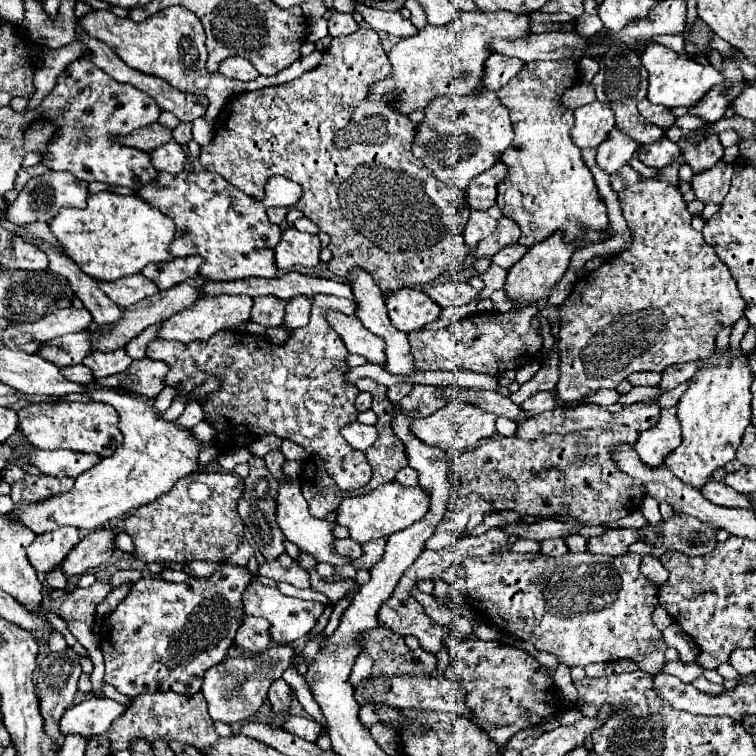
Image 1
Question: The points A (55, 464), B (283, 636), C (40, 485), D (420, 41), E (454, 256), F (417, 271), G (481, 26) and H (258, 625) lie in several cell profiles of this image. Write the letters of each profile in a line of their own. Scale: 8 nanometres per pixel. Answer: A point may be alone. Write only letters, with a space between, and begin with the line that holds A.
A
B
C
D G
E F
H

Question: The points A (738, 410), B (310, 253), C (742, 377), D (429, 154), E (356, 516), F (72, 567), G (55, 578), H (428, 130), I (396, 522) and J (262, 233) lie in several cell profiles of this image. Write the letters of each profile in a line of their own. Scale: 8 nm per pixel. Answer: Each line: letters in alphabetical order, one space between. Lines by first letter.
A C
B
D H
E I
F
G
J

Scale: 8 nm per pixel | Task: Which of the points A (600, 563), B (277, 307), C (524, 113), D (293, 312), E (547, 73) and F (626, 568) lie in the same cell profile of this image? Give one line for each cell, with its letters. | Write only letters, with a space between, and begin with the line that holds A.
A F
B
C E
D

